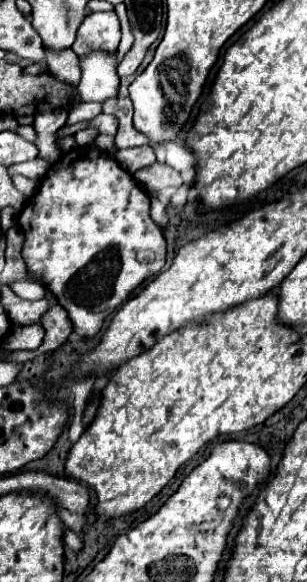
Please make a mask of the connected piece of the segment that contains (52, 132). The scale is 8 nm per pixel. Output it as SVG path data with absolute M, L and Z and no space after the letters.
M54 110L54 112L44 112L34 118L32 128L36 130L36 142L34 146L38 148L40 156L48 162L54 162L60 152L56 148L56 132L66 124L68 112L64 110Z

